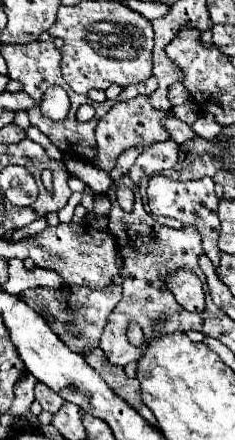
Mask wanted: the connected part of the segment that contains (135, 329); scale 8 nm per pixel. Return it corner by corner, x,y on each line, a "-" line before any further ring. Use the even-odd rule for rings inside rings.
131,322
128,324
127,337
129,342
136,346
141,346
145,342
141,328
135,322

